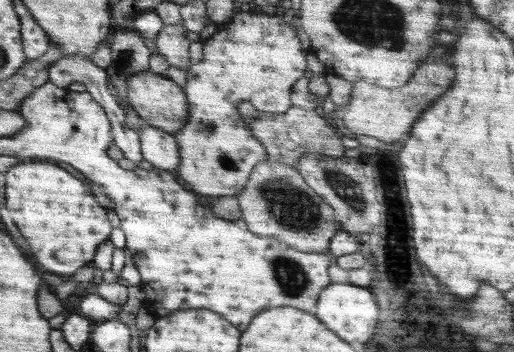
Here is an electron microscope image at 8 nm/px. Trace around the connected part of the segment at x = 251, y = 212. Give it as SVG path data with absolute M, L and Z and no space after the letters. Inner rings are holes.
M276 161L260 162L251 173L246 188L236 196L238 209L242 211L242 219L247 223L255 234L259 236L275 237L288 247L294 247L298 251L317 252L329 250L330 243L338 230L342 229L341 224L336 220L336 213L333 208L325 202L309 184L305 183L304 177L296 167L278 163Z

